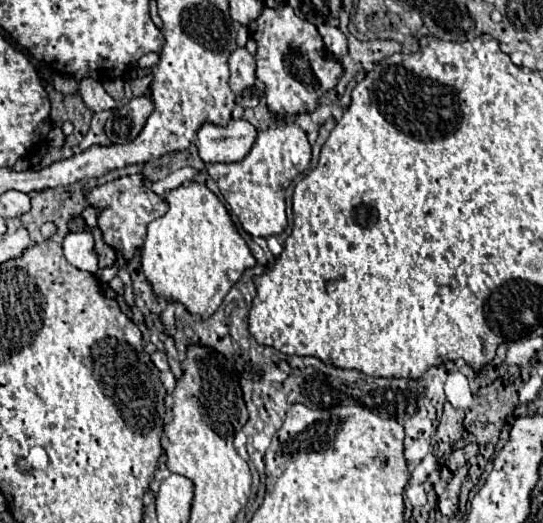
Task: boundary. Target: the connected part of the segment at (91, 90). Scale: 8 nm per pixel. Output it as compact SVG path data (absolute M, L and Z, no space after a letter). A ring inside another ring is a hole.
M83 79L83 81L79 83L79 95L81 95L83 103L85 103L91 111L95 111L95 113L117 107L115 99L113 99L113 97L103 89L103 85L101 85L99 81L95 81L95 79Z

